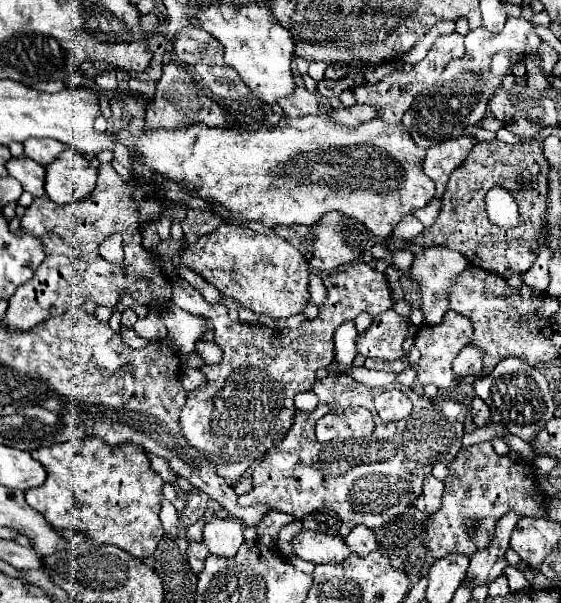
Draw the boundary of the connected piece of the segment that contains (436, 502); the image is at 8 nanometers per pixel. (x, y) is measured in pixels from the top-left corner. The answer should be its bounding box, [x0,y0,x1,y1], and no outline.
[424,478,444,514]

